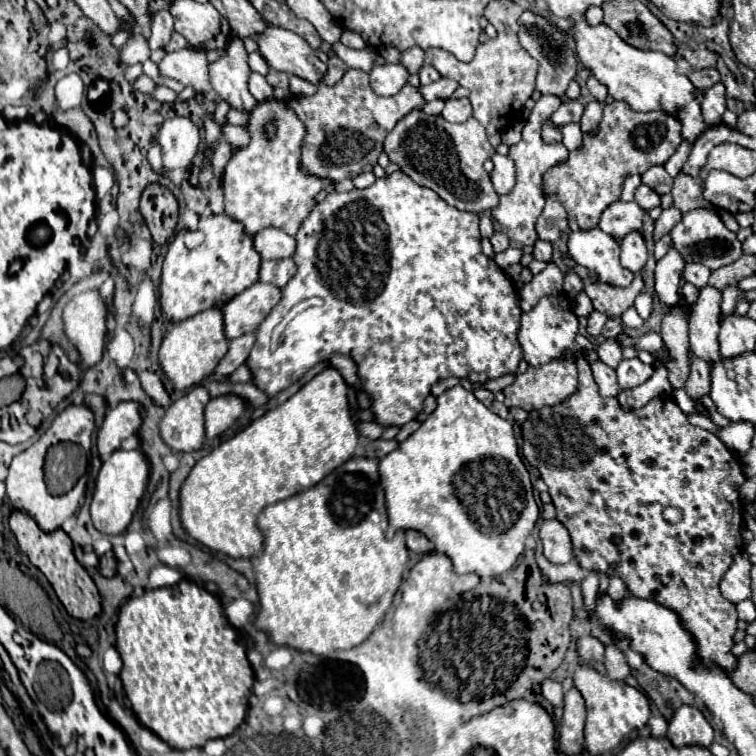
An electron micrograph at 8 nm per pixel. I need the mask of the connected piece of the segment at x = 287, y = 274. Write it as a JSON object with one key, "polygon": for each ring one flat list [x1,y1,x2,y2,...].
{"polygon":[[264,260,260,266,260,282,270,282,282,288,296,274,294,260]]}

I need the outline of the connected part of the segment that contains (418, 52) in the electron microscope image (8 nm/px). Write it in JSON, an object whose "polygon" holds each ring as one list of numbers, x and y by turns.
{"polygon":[[410,48,410,50,402,52,402,66,410,74,418,74,418,70,422,68,422,62,424,62,424,50,422,48]]}

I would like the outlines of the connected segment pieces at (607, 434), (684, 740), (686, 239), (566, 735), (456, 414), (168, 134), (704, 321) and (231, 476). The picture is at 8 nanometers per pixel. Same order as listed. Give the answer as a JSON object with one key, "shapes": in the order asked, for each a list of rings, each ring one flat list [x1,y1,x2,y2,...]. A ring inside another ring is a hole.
{"shapes":[[[578,358,576,362,578,366,578,392,572,394,564,404,552,406,552,408,542,408,542,410,534,410,526,422,522,424,522,454,524,458,540,472,540,478,546,482,552,504,556,506,556,520,560,520,564,524,564,528,570,534,572,540,572,548,574,548,574,556,576,562,582,566,582,570,590,572,598,572,598,574,606,574,606,576,618,576,622,578,622,582,628,588,628,594,634,598,644,598,644,600,652,600,668,610,674,610,682,622,682,626,688,630,688,634,694,638,696,642,696,654,704,660,714,660,716,664,720,664,724,670,732,670,736,668,736,656,730,656,730,646,732,646,732,636,736,632,736,608,732,602,728,602,718,588,720,578,726,574,726,570,732,564,732,558,736,552,742,550,742,536,740,536,740,524,742,524,742,500,740,500,740,486,746,482,746,476,742,472,740,462,734,458,734,454,728,452,728,448,708,430,702,430,698,426,692,426,684,412,674,404,672,398,654,398,650,400,642,410,622,410,616,398,602,398,598,394,598,386,592,378,592,370,590,364,584,358],[664,506,678,506,684,514,682,522,678,524,670,524,662,518,662,508]],[[680,706,672,714,672,722,668,720,668,732,666,738,674,746,686,746,686,744,700,744,710,746,714,732,702,712,694,706]],[[704,208,684,212,680,222,670,230,670,238,672,238,672,248,680,252,680,256,686,262,700,262,710,270,732,264,742,256,742,244,736,238,736,234,724,226,724,222,716,212,710,212]],[[572,686,564,692,564,718,560,722,558,746,564,754,578,754,584,746,584,720,586,708,580,692]],[[460,384,446,390,444,394,440,394,436,398,436,410,432,414,428,414,428,418,420,424,418,430,414,430,404,442,398,444,396,450,392,450,390,454,386,454,382,460,378,460,378,472,380,472,380,484,386,496,386,510,388,510,388,518,390,518,390,530,416,530,420,534,424,534,432,544,434,550,440,554,446,554,452,564,454,564,454,572,456,574,476,574,476,576,500,576,504,572,508,572,514,562,518,560,518,556,524,552,524,544,526,538,530,536,536,520,538,520,538,504,534,500,532,494,532,484,530,484,530,476,526,466,522,464,522,458,518,454,518,446,514,440,514,432,512,432,512,424,500,416,496,416,492,410,488,410,480,400,476,400,476,396,468,390,464,390]],[[176,116,160,126,156,140,162,148,162,162,166,170,188,168,200,144,200,130,190,118]],[[704,286,700,290,698,302,692,306,692,316,688,318,690,324,690,348,706,360,708,364,718,362,720,350,718,350,718,328,720,328,720,302,722,292]],[[336,368,316,374,284,404,268,410,256,418,248,428,222,442,210,454,200,458,190,470,180,488,180,520,190,538,208,546,210,550,228,554,232,558,256,558,264,548,264,534,258,528,258,514,296,492,316,486,328,472,350,460,358,446,358,432,350,416,348,388]]]}

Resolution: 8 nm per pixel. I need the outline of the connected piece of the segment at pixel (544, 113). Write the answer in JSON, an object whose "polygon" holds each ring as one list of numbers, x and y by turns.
{"polygon":[[554,94,542,96,534,104,534,108,532,108,532,112,530,112,530,116,526,120,526,126,522,130,522,140,518,144,510,146,510,150,508,150,508,156,514,160,514,166,516,166,516,184,514,184,514,188,508,194,500,196,498,206,492,208,490,214,500,224,502,232,508,236,510,248,532,246,538,240,534,222,540,216,542,208,544,208,544,196,540,196,540,180,542,180,542,174,548,168,554,168,556,164,562,164,568,158,568,150,564,148,564,144,546,144,540,138,542,126,546,124,546,120,550,118,550,114,558,106,560,106,560,98,558,96,554,96]]}

